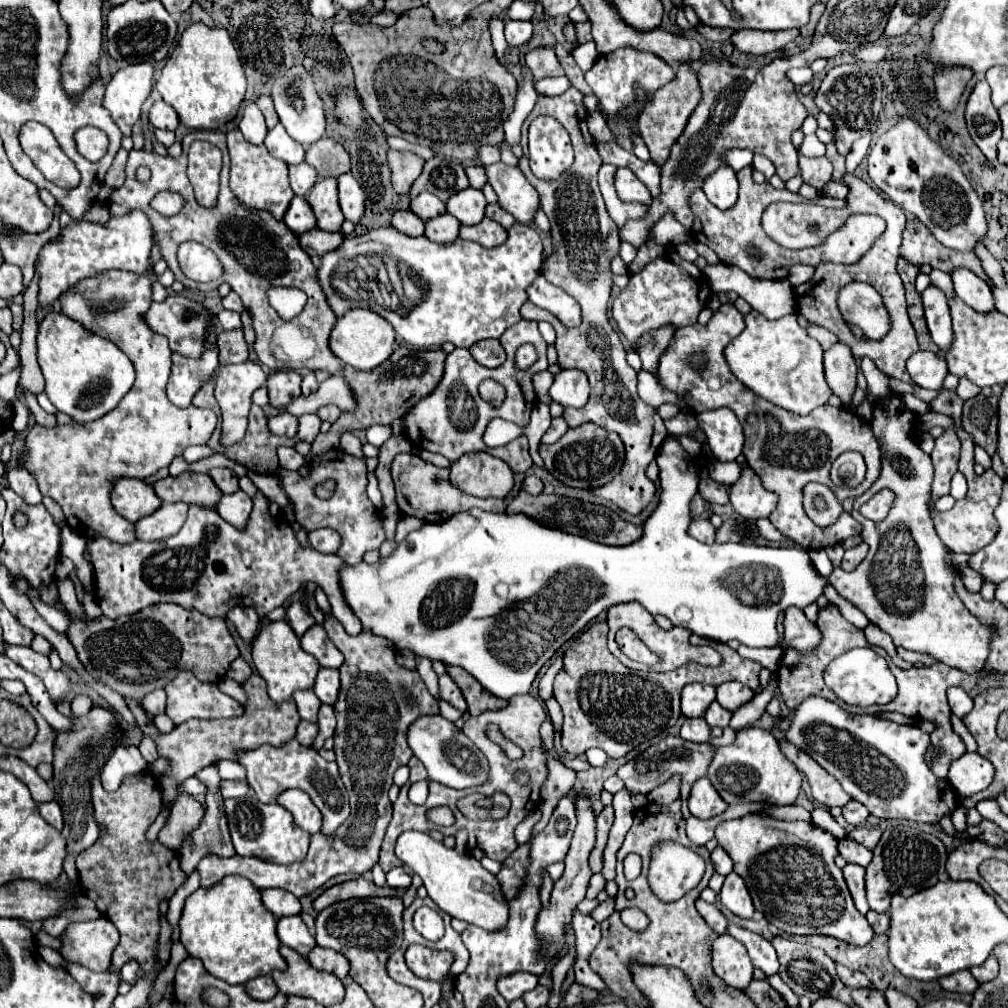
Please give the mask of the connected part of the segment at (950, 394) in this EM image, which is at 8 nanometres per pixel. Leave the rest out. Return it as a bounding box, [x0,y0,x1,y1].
[931,391,963,427]

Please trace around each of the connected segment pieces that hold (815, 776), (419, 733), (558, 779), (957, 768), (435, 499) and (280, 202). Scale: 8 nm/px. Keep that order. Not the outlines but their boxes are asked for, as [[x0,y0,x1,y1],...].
[[781,741,851,807],[409,717,489,789],[533,755,575,835],[947,753,993,797],[391,453,505,519],[227,129,295,221]]

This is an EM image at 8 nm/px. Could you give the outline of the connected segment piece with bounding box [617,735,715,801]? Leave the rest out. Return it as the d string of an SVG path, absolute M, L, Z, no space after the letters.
M669 735L669 737L661 739L659 743L651 745L649 749L645 749L643 753L639 753L635 759L627 761L625 765L621 765L617 775L619 775L619 779L623 779L625 789L629 793L643 793L643 795L647 795L651 789L655 789L661 783L665 783L671 775L681 773L683 775L681 797L683 797L683 801L687 801L691 785L699 777L703 777L707 773L707 767L709 767L711 759L713 759L713 753L715 753L715 749L709 743L689 743L689 741L681 741L681 737Z

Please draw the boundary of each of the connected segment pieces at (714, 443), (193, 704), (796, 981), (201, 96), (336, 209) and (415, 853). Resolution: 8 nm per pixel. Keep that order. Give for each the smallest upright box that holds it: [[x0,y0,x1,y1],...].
[[695,409,743,461],[165,671,245,725],[771,935,845,1001],[149,23,247,129],[305,179,345,231],[395,831,509,931]]

